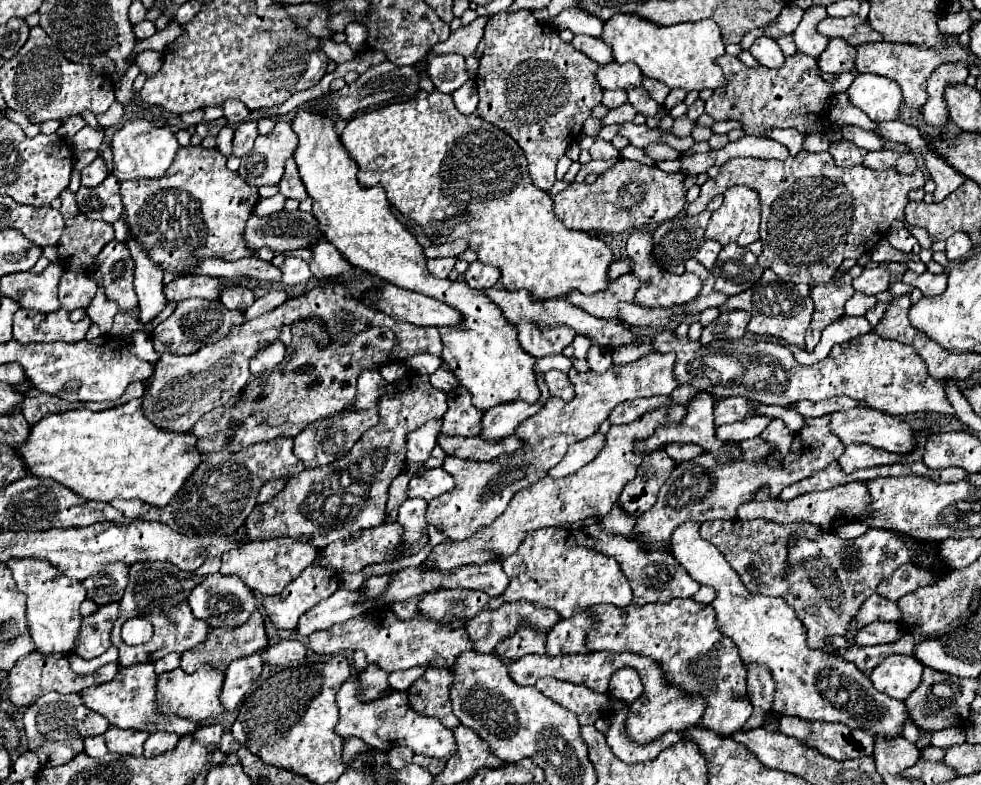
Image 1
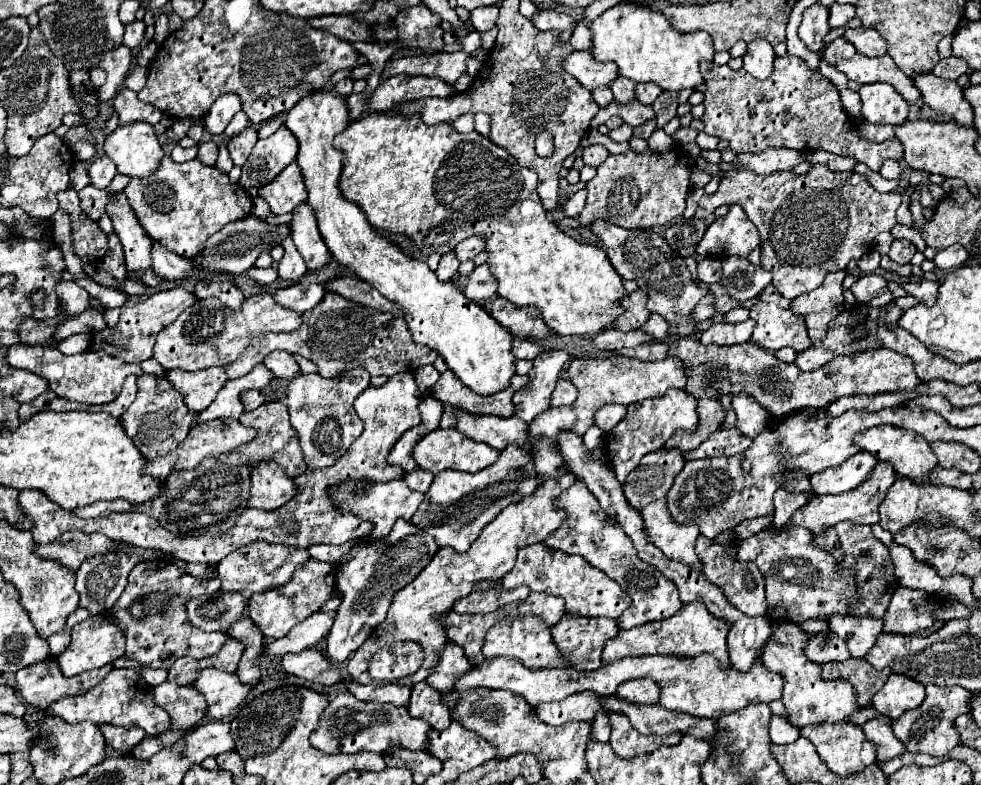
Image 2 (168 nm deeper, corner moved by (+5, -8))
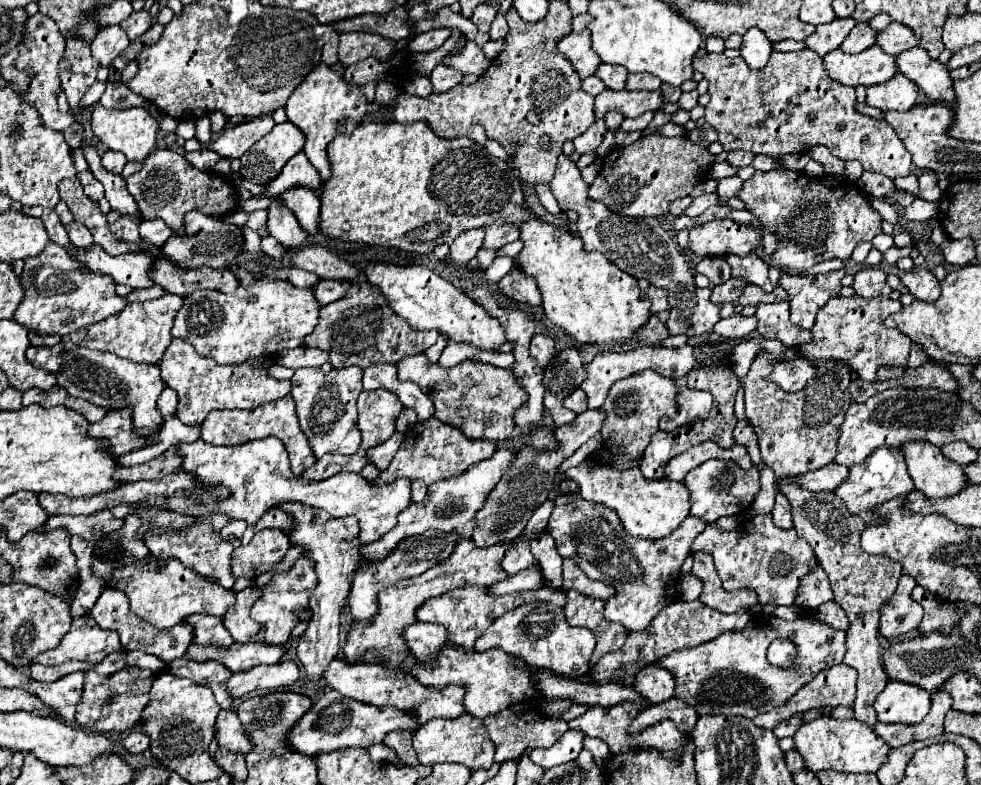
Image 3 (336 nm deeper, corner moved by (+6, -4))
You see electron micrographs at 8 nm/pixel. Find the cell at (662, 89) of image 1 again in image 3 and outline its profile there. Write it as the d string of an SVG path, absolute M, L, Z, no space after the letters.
M628 74L626 80L628 90L658 90L660 84L662 82L652 74Z

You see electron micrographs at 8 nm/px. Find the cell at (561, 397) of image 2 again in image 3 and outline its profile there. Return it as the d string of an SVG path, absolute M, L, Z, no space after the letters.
M576 388L572 394L568 394L568 396L564 398L564 408L572 410L572 412L576 412L576 414L584 412L584 410L586 410L586 394L584 394L584 390L582 390L582 388Z

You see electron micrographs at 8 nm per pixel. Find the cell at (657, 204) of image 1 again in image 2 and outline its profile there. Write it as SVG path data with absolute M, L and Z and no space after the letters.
M653 150L611 154L599 168L597 176L587 182L587 204L575 220L579 228L589 228L593 220L605 220L623 228L665 226L685 210L685 196L691 188L691 158L679 150L657 154Z

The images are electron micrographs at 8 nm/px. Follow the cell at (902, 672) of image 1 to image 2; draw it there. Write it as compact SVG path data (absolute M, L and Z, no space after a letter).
M891 674L885 686L873 696L871 704L879 714L897 720L903 712L921 706L923 700L925 700L923 684L917 684L907 676Z

